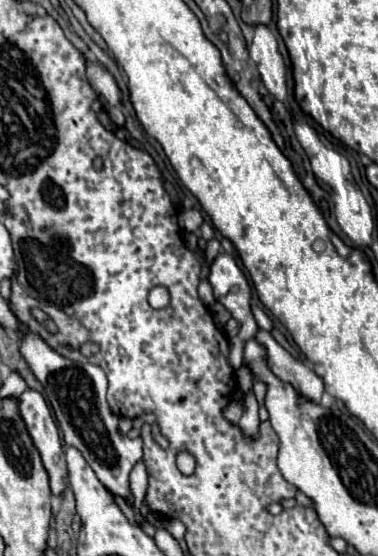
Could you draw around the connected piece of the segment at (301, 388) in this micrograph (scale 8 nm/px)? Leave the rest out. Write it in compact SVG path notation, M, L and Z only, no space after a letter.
M259 330L255 336L257 342L261 342L267 348L269 354L269 368L271 372L283 380L289 382L303 398L319 404L323 396L323 380L305 364L295 360L283 346L279 346L273 336L267 330Z

